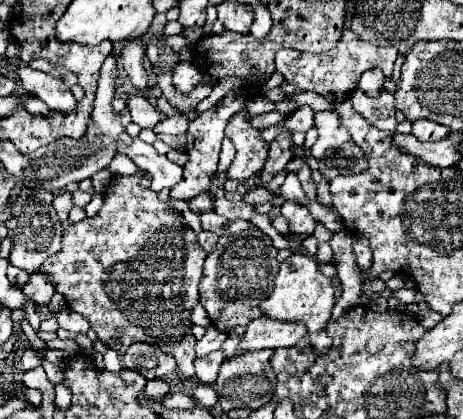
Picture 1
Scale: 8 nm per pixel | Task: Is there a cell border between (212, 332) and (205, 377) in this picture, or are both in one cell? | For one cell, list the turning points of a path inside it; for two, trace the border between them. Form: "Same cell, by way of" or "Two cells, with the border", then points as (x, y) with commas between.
Two cells, with the border (196, 357), (203, 358), (203, 356), (207, 356), (207, 354), (211, 354), (211, 352), (215, 352), (215, 350), (220, 349)

